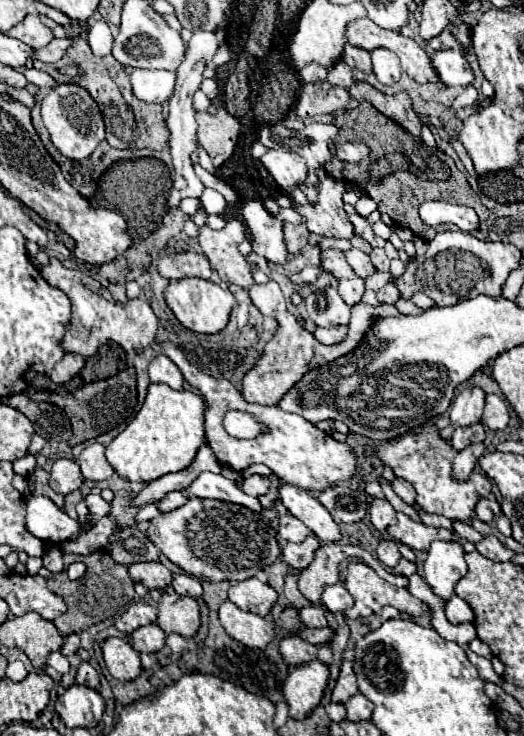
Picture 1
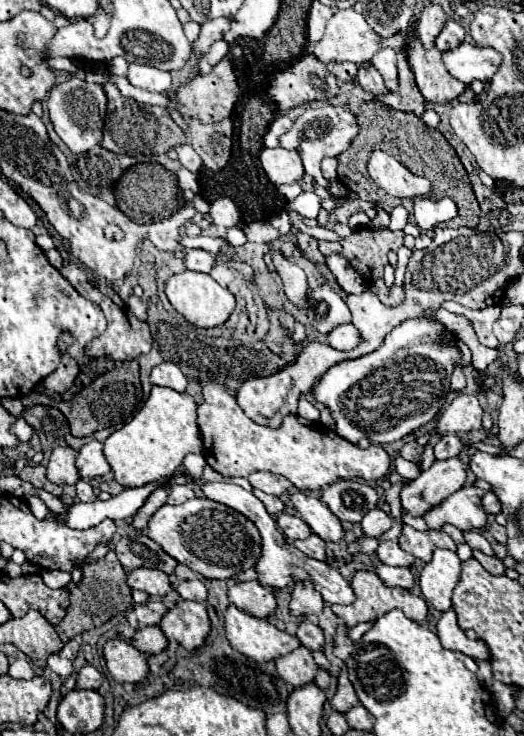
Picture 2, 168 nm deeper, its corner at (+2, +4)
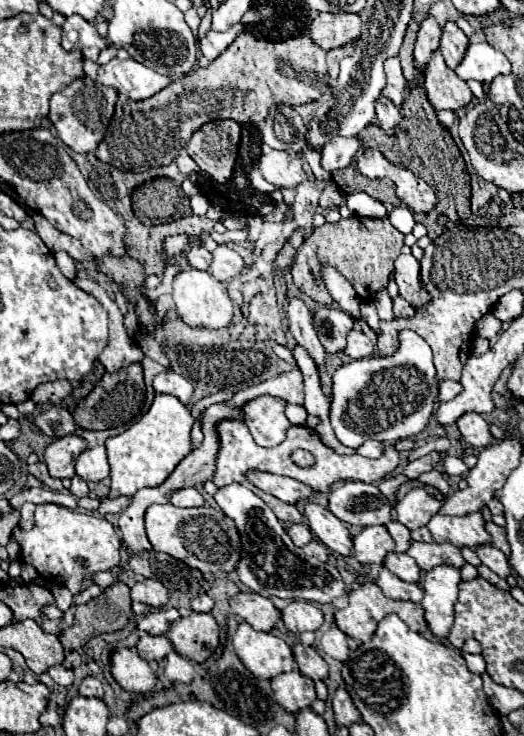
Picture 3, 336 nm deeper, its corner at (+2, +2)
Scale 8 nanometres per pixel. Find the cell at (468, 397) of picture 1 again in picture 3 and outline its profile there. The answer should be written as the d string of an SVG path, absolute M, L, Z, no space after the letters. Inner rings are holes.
M466 412L464 416L460 416L456 426L458 426L462 438L472 448L486 448L492 442L492 434L488 430L486 420L480 414L476 414L476 412Z

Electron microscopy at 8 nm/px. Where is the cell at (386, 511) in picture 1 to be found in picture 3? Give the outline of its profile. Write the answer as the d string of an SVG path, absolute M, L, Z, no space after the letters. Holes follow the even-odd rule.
M366 526L354 538L354 556L362 564L372 564L372 562L382 564L384 556L392 550L394 550L394 540L388 534L386 526Z

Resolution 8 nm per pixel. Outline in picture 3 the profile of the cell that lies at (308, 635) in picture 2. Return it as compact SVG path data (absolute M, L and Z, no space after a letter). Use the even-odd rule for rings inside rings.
M296 644L292 650L294 650L294 658L296 658L296 668L300 672L304 672L304 676L310 676L312 680L328 678L328 664L322 660L322 656L316 652L314 646Z

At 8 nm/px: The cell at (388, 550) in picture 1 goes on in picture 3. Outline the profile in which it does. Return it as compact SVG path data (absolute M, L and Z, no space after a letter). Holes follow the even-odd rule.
M388 552L384 558L384 568L388 568L392 574L406 582L418 582L420 580L420 568L408 554Z

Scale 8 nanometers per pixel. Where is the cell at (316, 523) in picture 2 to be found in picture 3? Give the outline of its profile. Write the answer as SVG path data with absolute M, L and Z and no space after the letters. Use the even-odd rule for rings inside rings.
M310 502L304 508L304 516L308 518L310 530L322 540L330 550L346 556L352 550L352 538L344 522L340 522L330 510Z

